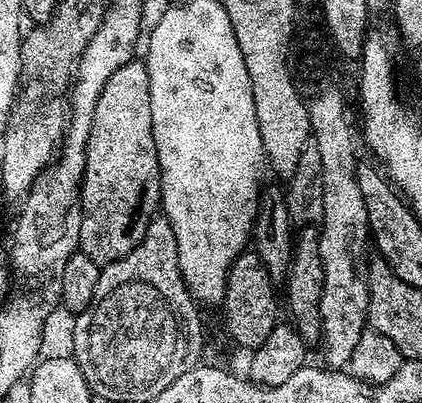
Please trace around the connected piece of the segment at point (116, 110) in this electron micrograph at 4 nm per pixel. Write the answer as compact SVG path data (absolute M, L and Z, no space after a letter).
M131 61L120 65L104 85L96 113L92 113L92 133L86 146L86 172L82 178L82 220L80 221L80 250L100 265L124 257L146 236L151 219L159 214L162 201L162 174L152 137L152 97L145 62Z

